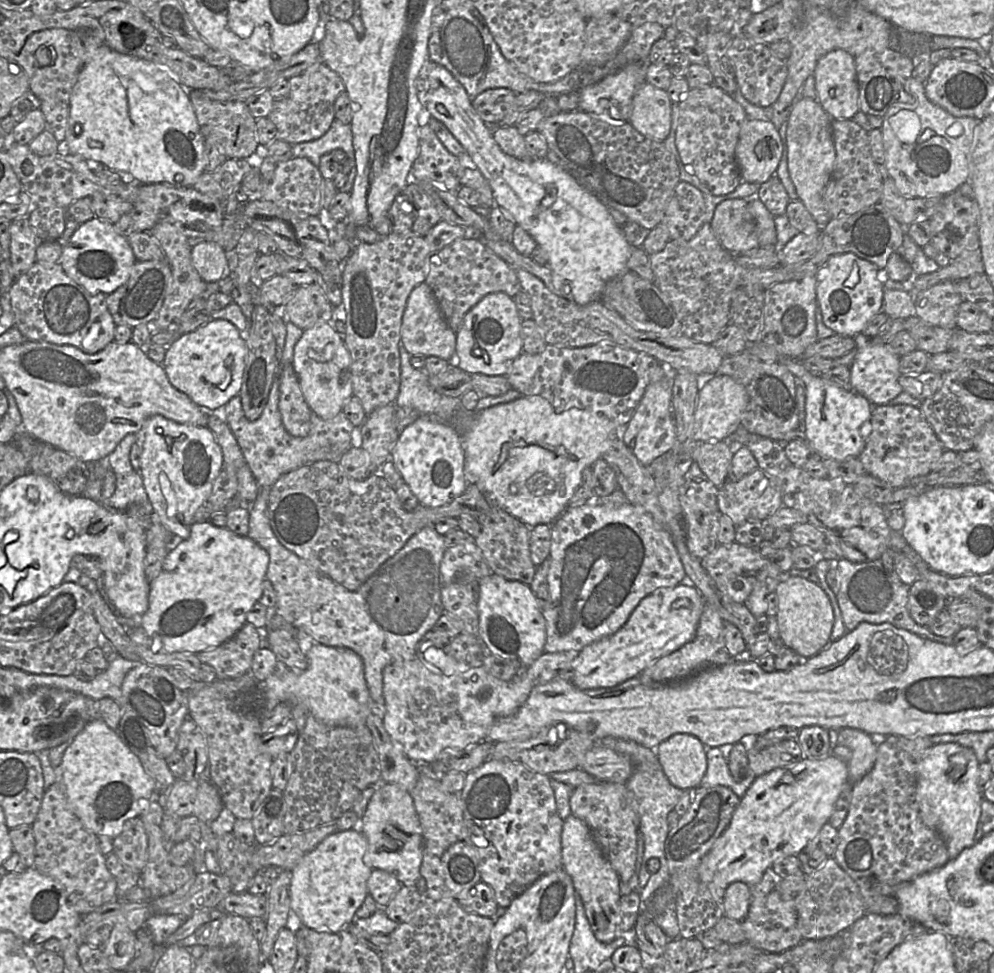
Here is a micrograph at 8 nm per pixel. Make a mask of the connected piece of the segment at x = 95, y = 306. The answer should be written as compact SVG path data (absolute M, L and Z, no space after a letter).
M35 262L26 272L17 277L9 291L9 296L14 326L29 341L72 345L87 354L97 353L114 341L116 324L106 305L107 295L88 293L65 273L59 263Z

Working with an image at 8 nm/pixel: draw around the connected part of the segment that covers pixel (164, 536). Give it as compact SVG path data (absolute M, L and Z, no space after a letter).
M154 522L146 531L146 556L144 572L149 582L162 570L166 556L182 541L162 523Z

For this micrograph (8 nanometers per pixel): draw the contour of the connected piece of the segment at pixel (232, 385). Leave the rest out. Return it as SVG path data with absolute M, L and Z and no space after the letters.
M209 319L203 326L197 328L193 332L189 332L189 333L181 335L178 339L176 339L174 342L171 343L166 348L166 354L165 354L165 358L162 363L162 366L172 386L174 386L177 390L181 391L185 395L187 395L201 409L216 410L221 406L225 406L227 402L233 397L239 395L241 385L242 385L243 373L245 369L246 355L247 355L247 346L244 340L244 333L240 333L238 329L231 322L227 320Z

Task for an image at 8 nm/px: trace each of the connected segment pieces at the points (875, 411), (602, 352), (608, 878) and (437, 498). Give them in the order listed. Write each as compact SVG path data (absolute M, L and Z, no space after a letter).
M906 404L873 405L870 422L871 432L858 459L867 474L893 488L904 488L911 479L928 475L946 450L921 408Z
M612 341L584 347L565 347L553 344L537 354L521 353L507 373L511 387L523 395L539 395L550 402L556 411L570 408L591 410L602 413L618 425L626 424L632 418L647 386L668 376L669 368L645 352L625 348Z
M573 814L563 820L561 847L562 869L572 880L596 939L602 943L612 942L621 932L621 892L617 873L604 856L589 827Z
M420 414L400 431L390 460L423 506L434 508L449 504L467 488L461 435L451 423L436 417Z

